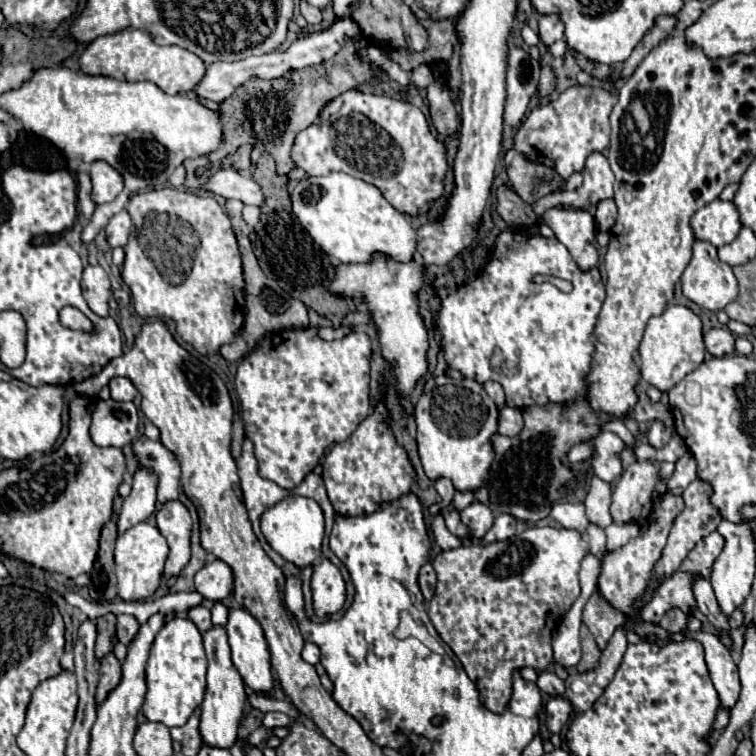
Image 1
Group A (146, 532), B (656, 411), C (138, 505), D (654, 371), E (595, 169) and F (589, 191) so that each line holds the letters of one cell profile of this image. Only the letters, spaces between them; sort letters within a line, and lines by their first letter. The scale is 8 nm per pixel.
A
B
C
D
E F

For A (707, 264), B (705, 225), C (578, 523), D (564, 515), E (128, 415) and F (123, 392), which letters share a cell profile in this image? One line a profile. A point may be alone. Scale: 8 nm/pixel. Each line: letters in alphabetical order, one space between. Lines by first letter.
A
B
C D
E
F

